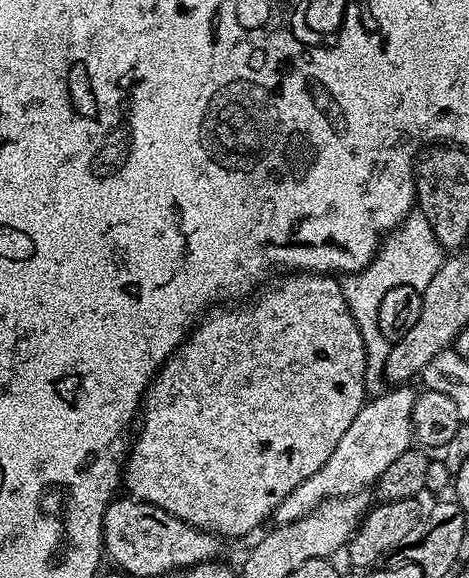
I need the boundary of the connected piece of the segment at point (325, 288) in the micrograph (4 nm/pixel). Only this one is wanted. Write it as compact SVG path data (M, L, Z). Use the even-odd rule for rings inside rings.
M316 270L316 271L313 271L313 272L299 272L299 273L296 273L296 274L285 274L285 275L282 275L282 277L283 277L283 278L282 278L282 280L281 280L281 281L279 281L279 282L278 282L278 284L277 284L277 285L275 285L275 286L274 286L274 288L269 288L269 289L267 289L267 290L266 290L266 292L265 292L265 293L263 293L263 294L262 294L262 296L261 296L261 297L259 297L259 298L258 298L258 300L257 300L257 301L255 301L255 302L254 302L254 304L245 304L245 305L243 305L243 306L242 306L242 308L233 308L233 307L237 307L237 306L221 306L221 307L218 307L218 308L221 308L221 309L219 309L219 310L218 310L218 312L213 312L213 311L210 311L210 312L209 312L209 313L208 313L208 315L206 315L206 316L205 316L205 317L204 317L204 319L205 319L205 318L206 318L206 320L205 320L205 321L203 321L203 320L204 320L204 319L202 319L202 320L201 320L201 321L200 321L200 323L198 323L198 324L197 324L197 325L196 325L196 327L194 327L194 328L193 328L193 329L192 329L192 331L190 331L190 333L189 333L189 335L188 335L188 336L186 336L186 337L185 337L185 341L184 341L184 342L182 342L182 343L181 343L181 344L180 344L180 345L179 345L179 347L177 347L177 349L176 349L176 350L174 350L174 352L173 352L173 353L172 353L172 354L171 354L171 355L169 355L169 358L168 358L168 360L166 360L166 362L165 362L165 365L163 365L163 367L162 367L162 368L161 368L161 369L160 369L160 370L158 370L158 371L157 371L157 375L156 375L156 376L154 376L154 377L153 377L153 379L152 379L152 380L150 380L150 382L149 382L149 387L148 387L148 388L146 388L146 390L145 390L145 398L144 398L144 401L143 401L143 416L144 416L144 412L145 412L145 425L143 425L143 426L142 426L142 428L141 428L141 433L139 433L139 434L138 434L138 436L137 436L137 441L135 441L135 442L134 442L134 444L133 444L133 441L132 441L132 444L131 444L131 451L130 451L130 452L129 452L129 453L128 453L128 456L127 456L127 459L126 459L126 462L125 462L125 467L124 467L124 469L123 469L123 488L126 488L126 490L127 490L127 491L129 491L129 492L126 492L126 493L128 493L128 495L129 495L129 496L130 496L130 497L132 497L132 499L134 499L134 500L142 500L142 501L143 501L143 502L147 502L147 503L148 503L148 504L150 504L150 505L151 505L151 506L159 506L159 510L167 510L167 514L175 514L175 518L179 518L179 519L180 519L180 520L182 520L182 521L183 521L183 522L187 522L187 523L188 523L188 524L190 524L190 525L191 525L191 526L195 526L195 527L196 527L196 528L201 528L201 529L202 529L202 530L203 530L203 531L205 531L205 532L212 532L212 533L214 533L214 534L216 534L216 535L217 535L217 536L218 536L218 537L221 537L221 538L226 538L226 537L225 537L225 536L245 536L245 535L247 535L247 534L248 534L248 532L253 532L253 531L255 531L255 530L256 530L256 528L257 528L257 527L259 527L259 526L260 526L260 524L261 524L261 523L263 523L263 522L264 522L264 520L265 520L265 519L266 519L266 520L267 520L267 521L268 521L268 520L269 520L269 519L270 519L270 517L272 517L272 515L273 515L273 512L274 512L274 511L275 511L275 510L276 510L276 508L277 508L277 507L278 507L278 506L279 506L279 502L283 502L283 498L287 498L287 494L291 494L291 490L295 490L295 486L299 486L299 482L303 482L303 481L304 481L304 480L306 480L306 479L307 479L307 478L311 478L311 474L315 474L315 470L319 470L319 466L323 466L323 462L327 462L327 458L331 458L331 454L332 454L332 453L333 453L333 451L334 451L334 450L335 450L335 446L339 446L339 438L343 438L343 434L347 434L347 430L348 430L348 428L350 428L350 427L351 427L351 422L355 422L355 414L359 414L359 410L360 410L360 409L361 409L361 408L362 408L362 406L364 406L364 405L365 405L365 401L366 401L366 399L367 399L367 393L366 393L366 391L365 391L365 347L364 347L364 346L363 346L363 338L362 338L362 337L361 337L361 335L360 335L360 334L359 334L359 326L355 326L355 318L351 318L351 310L347 310L347 302L346 302L346 301L345 301L345 299L344 299L344 298L343 298L343 290L342 290L342 289L341 289L341 280L340 280L340 279L337 279L337 278L335 278L335 280L332 280L332 278L331 278L331 277L329 277L329 276L332 276L332 275L329 275L329 274L322 274L322 273L321 273L321 272L320 272L320 271L317 271L317 270Z

